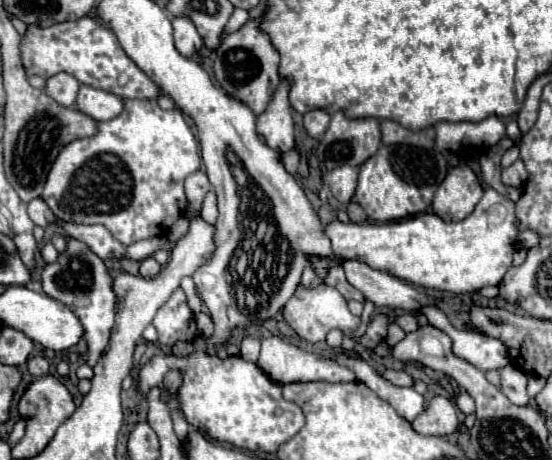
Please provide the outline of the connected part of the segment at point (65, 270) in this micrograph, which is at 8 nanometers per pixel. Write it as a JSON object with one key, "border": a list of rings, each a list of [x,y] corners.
{"border":[[[66,236],[66,250],[58,254],[56,262],[46,264],[42,268],[42,290],[50,298],[70,306],[70,310],[74,310],[74,314],[78,314],[78,318],[86,330],[84,338],[88,340],[88,346],[90,346],[88,364],[94,366],[110,340],[110,328],[112,328],[114,316],[116,316],[116,310],[114,310],[116,292],[112,288],[112,276],[108,274],[104,260],[98,258],[82,240]]]}

